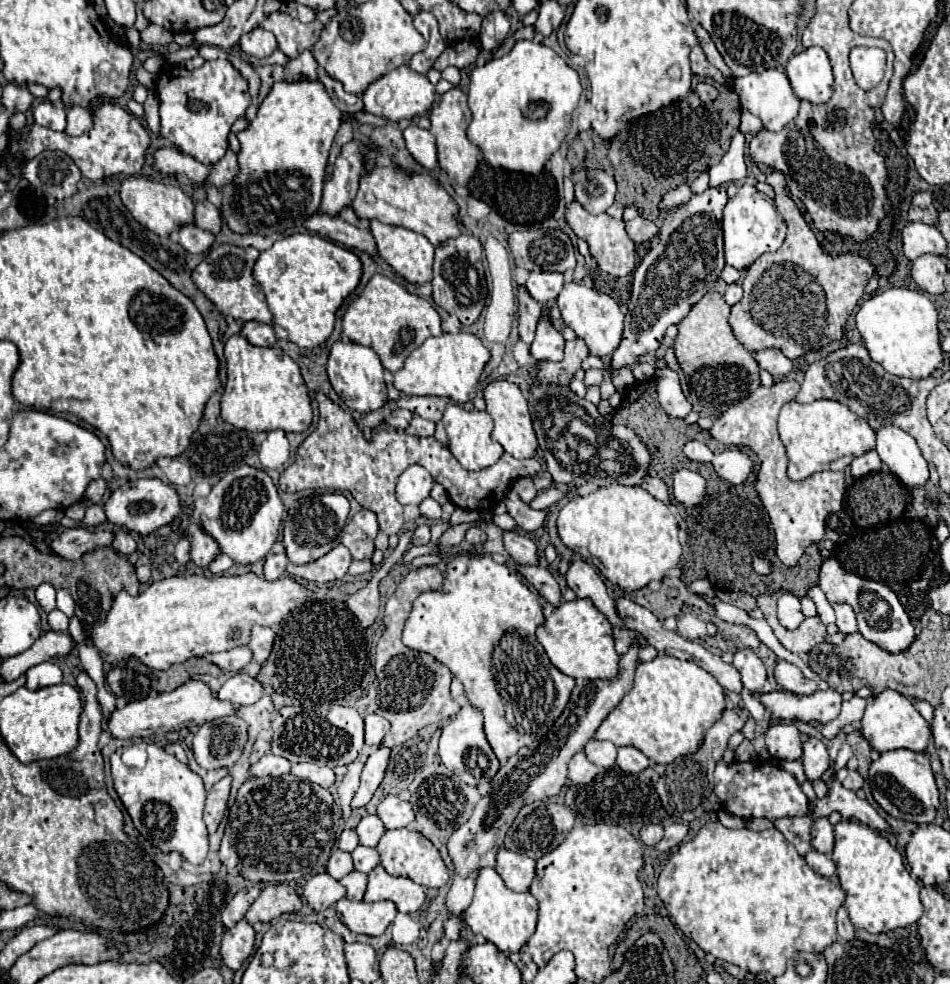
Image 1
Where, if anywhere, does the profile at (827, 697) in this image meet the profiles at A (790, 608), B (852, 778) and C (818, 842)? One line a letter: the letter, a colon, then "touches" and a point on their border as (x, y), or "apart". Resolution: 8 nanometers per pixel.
A: apart
B: apart
C: apart

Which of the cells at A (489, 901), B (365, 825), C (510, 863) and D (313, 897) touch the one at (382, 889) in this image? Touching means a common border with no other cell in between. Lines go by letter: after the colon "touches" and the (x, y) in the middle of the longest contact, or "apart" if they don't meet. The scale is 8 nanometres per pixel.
A: apart
B: apart
C: apart
D: apart

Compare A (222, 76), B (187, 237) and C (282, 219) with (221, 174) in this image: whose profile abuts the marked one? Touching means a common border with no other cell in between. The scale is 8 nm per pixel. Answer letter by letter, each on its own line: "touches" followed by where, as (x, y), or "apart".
A: touches (219, 159)
B: apart
C: touches (237, 172)

